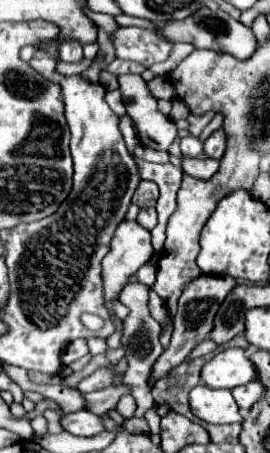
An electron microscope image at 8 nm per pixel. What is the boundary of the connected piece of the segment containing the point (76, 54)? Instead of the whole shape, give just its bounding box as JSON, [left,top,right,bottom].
[60,40,82,62]

